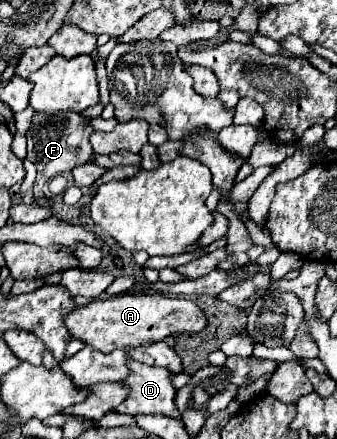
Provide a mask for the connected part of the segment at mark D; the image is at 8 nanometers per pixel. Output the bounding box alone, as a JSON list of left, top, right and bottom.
[115,361,179,419]

